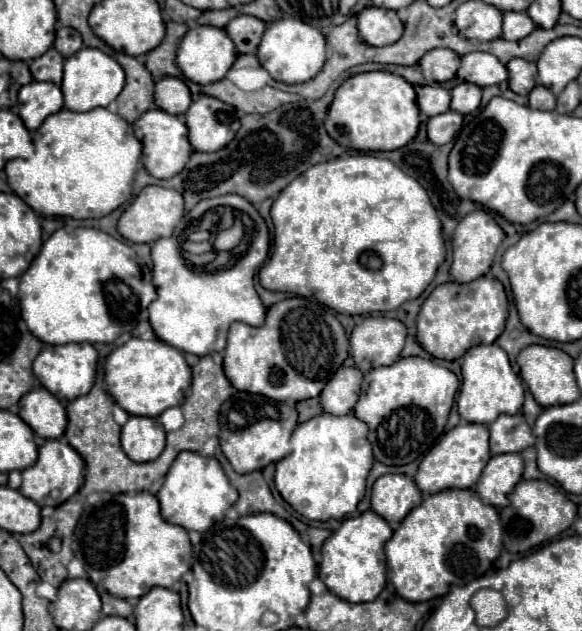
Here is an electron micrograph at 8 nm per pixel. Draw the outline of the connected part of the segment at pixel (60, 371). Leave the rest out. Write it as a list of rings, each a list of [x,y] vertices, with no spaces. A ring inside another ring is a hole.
[[[62,344],[62,346],[46,346],[34,360],[34,374],[40,384],[52,392],[58,400],[74,400],[90,392],[96,376],[98,352],[92,344]]]

